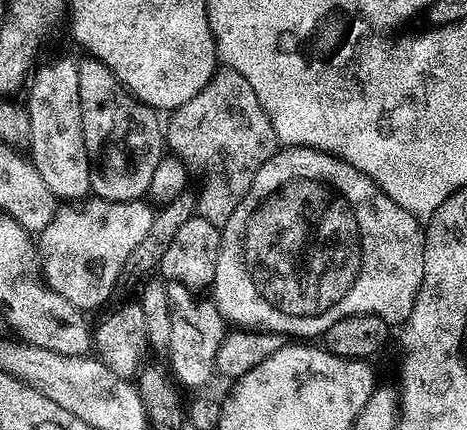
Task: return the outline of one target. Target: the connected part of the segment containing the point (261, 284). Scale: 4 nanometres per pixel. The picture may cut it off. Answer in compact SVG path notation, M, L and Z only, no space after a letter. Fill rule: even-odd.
M282 147L278 152L272 155L272 159L268 159L264 163L264 167L260 167L260 171L256 171L256 179L252 179L252 187L248 187L248 195L244 195L244 199L240 203L240 207L236 207L236 211L232 211L232 219L228 219L226 225L221 226L222 231L222 249L218 253L218 262L216 263L216 275L212 286L212 300L218 307L227 322L230 321L231 326L241 327L246 331L265 331L267 333L281 333L290 339L314 339L314 336L325 334L328 327L332 327L332 323L336 323L345 317L352 315L360 315L361 313L375 313L380 319L384 319L386 324L391 327L401 326L409 321L410 312L414 306L416 295L420 291L420 283L424 279L424 239L426 234L423 226L420 224L419 218L413 217L408 211L404 211L404 207L400 207L400 203L396 203L392 199L388 199L388 195L375 183L368 175L364 175L364 171L356 171L356 167L352 167L348 163L344 163L340 158L333 157L331 153L322 153L319 149L300 149L297 147Z

